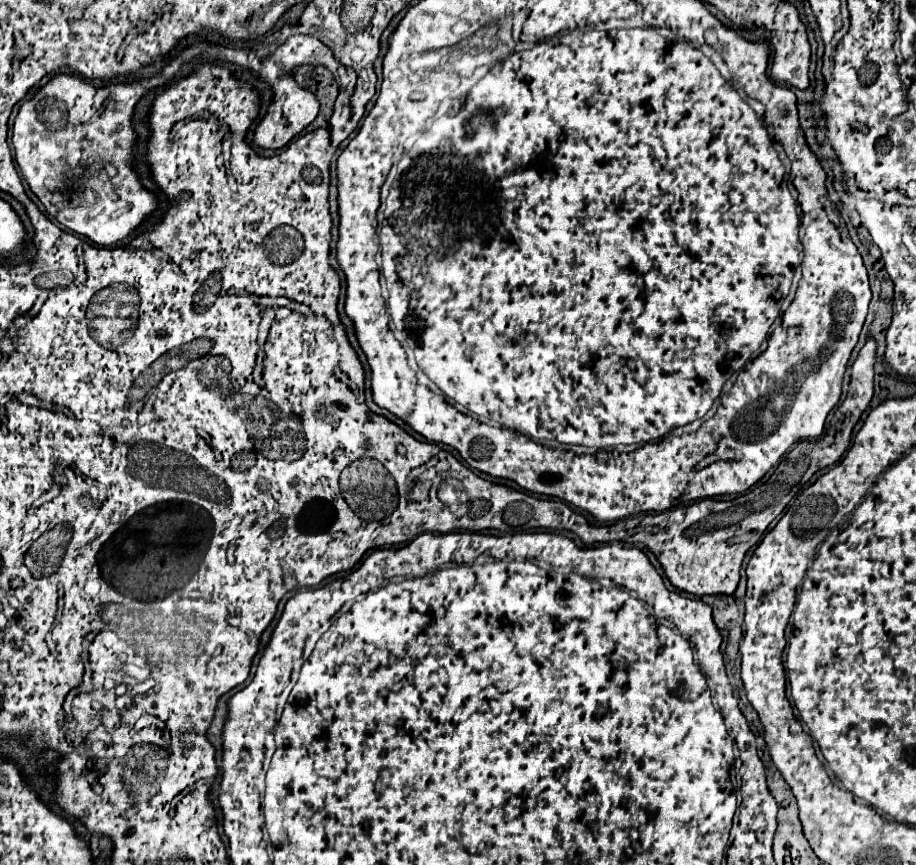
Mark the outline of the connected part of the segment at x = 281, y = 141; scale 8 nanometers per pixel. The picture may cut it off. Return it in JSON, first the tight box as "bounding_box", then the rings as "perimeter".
{"bounding_box":[254,77,320,149],"perimeter":[[[292,77],[292,83],[278,83],[272,87],[274,92],[274,101],[272,101],[272,123],[260,123],[256,127],[256,133],[254,133],[254,141],[264,147],[264,149],[282,149],[290,143],[292,137],[296,137],[300,131],[304,131],[316,117],[318,117],[318,111],[320,111],[320,105],[318,105],[318,99],[312,97],[312,93],[308,89],[298,86],[296,81]]]}

